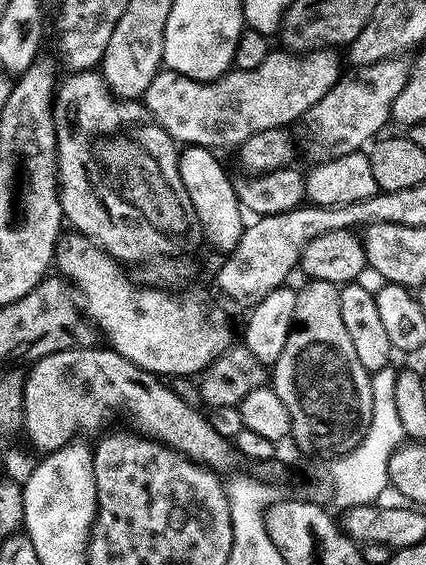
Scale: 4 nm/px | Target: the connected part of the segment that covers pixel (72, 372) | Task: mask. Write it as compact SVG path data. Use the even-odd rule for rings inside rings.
M94 347L91 349L68 349L67 351L55 351L51 355L46 357L40 357L39 360L32 362L28 366L27 372L25 374L26 387L23 391L23 415L25 416L25 422L23 426L23 433L26 437L29 436L29 441L38 449L38 454L44 455L47 453L53 453L56 449L61 449L65 445L68 445L70 441L74 440L78 435L85 435L81 433L93 433L96 431L100 425L105 425L109 420L112 419L116 413L125 412L125 417L130 421L132 428L136 432L153 438L155 441L160 441L162 445L171 447L175 452L183 454L185 457L189 457L192 461L196 461L205 466L207 469L214 471L222 471L229 465L229 449L231 453L231 441L230 438L219 435L219 431L215 431L215 427L211 427L211 423L207 420L206 414L204 412L200 413L197 409L192 409L179 394L173 389L168 389L166 382L162 380L158 374L148 373L146 369L141 369L137 365L132 365L126 357L119 355L111 347Z

